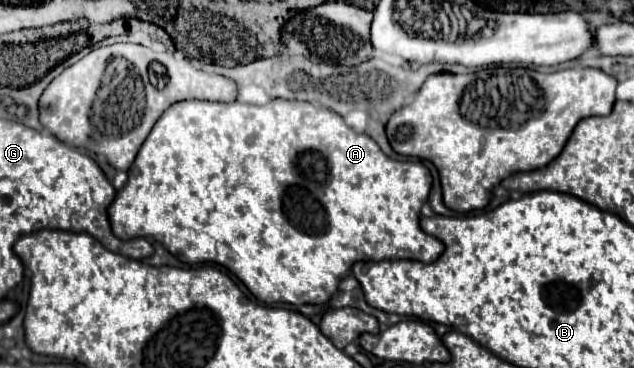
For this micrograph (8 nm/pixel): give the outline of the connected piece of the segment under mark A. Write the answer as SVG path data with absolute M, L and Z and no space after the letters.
M185 100L185 102L177 102L177 104L173 104L173 106L169 106L167 110L165 110L165 114L157 120L157 124L153 126L153 130L151 130L151 134L145 138L145 142L143 142L143 146L141 146L141 150L139 150L139 154L137 154L137 158L135 158L135 162L133 162L133 166L129 168L129 180L127 180L127 184L125 184L125 188L123 190L119 190L117 192L117 196L115 196L115 200L113 200L113 204L109 206L109 222L111 222L111 228L113 228L113 234L117 236L117 238L121 238L123 240L123 236L125 236L125 240L131 240L131 238L137 238L137 236L143 236L143 238L155 238L157 242L161 242L175 258L179 258L181 262L185 262L185 264L199 264L199 262L213 262L213 264L221 264L221 266L225 266L231 274L235 274L249 290L251 290L251 294L259 300L259 302L263 302L263 304L281 304L281 302L287 302L287 304L295 304L295 306L299 306L299 304L325 304L325 302L329 302L329 298L335 294L335 292L339 292L339 284L341 284L341 280L345 278L345 276L349 276L349 272L351 272L351 268L353 268L353 264L355 262L369 262L369 260L373 260L373 262L379 262L379 260L393 260L393 258L403 258L403 260L419 260L419 262L435 262L439 256L441 256L441 252L445 250L445 246L443 246L443 242L441 240L437 240L435 236L429 236L429 234L425 234L423 230L421 230L421 226L419 226L419 218L421 218L421 206L427 202L427 198L429 198L429 192L431 192L431 184L433 184L433 178L431 178L431 174L429 174L429 170L427 170L427 166L423 166L421 162L401 162L401 160L393 160L393 158L389 158L387 154L383 154L383 150L379 148L379 144L371 138L371 136L367 136L367 134L357 134L351 126L347 126L345 124L345 120L339 116L339 114L335 114L335 112L331 112L331 110L321 110L321 108L315 108L313 104L309 104L309 102L295 102L295 100L289 100L289 102L285 102L285 100L273 100L271 104L267 104L267 106L253 106L253 104L241 104L241 102L229 102L229 104L225 104L225 102L203 102L203 100Z

